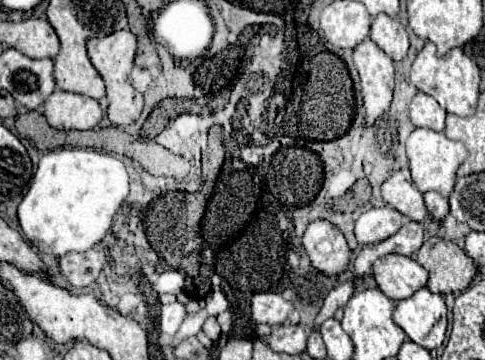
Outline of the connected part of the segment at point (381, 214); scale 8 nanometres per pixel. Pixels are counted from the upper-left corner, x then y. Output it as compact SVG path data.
M384 205L380 209L370 209L370 211L362 213L360 219L356 221L354 235L360 245L376 245L376 243L396 235L396 231L402 225L404 225L402 215L396 209Z

